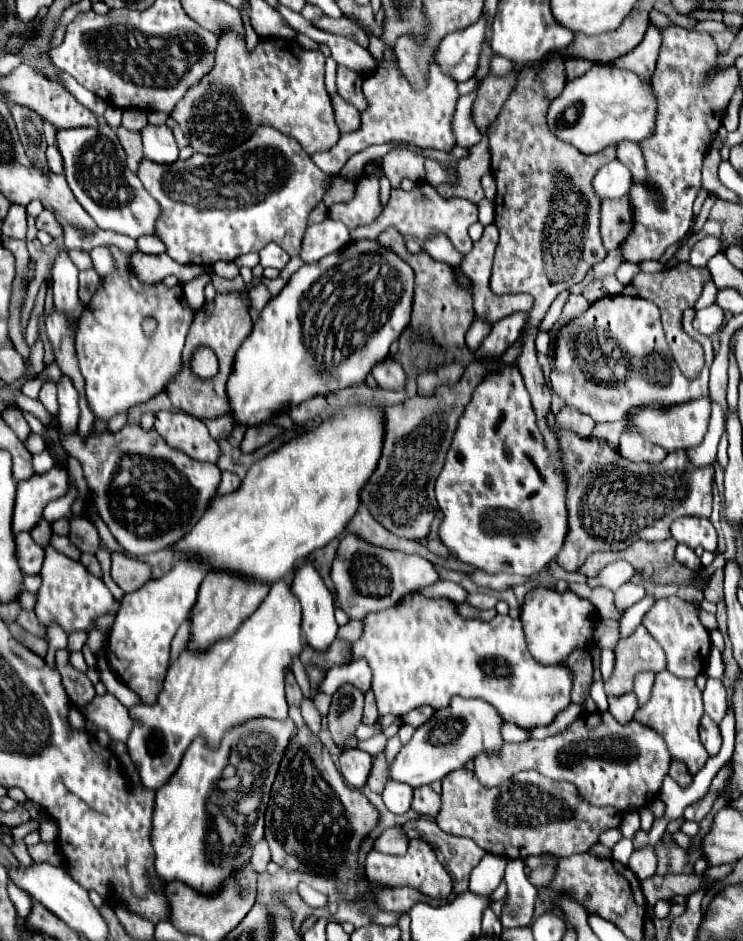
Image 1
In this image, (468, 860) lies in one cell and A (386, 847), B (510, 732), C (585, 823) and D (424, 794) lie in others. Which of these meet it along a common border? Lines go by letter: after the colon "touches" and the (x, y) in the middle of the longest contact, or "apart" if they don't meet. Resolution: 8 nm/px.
A: touches (406, 833)
B: apart
C: touches (459, 836)
D: touches (425, 816)

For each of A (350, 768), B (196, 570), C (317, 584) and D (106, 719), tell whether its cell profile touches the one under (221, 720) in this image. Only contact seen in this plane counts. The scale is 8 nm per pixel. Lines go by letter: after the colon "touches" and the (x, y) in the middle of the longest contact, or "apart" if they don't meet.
A: apart
B: touches (160, 690)
C: touches (299, 604)
D: touches (131, 725)

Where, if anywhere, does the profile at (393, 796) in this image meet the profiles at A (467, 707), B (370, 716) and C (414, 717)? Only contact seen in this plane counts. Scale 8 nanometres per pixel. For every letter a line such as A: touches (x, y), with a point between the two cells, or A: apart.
A: touches (402, 782)
B: apart
C: apart

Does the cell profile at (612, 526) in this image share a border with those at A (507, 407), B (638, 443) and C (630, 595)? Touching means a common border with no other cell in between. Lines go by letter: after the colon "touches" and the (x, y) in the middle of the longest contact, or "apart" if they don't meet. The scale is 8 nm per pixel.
A: touches (567, 521)
B: touches (640, 463)
C: apart

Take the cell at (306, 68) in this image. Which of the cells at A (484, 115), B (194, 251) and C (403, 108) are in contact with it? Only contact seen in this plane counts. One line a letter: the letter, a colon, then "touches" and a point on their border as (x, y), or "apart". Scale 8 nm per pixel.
A: apart
B: touches (252, 135)
C: touches (327, 149)

